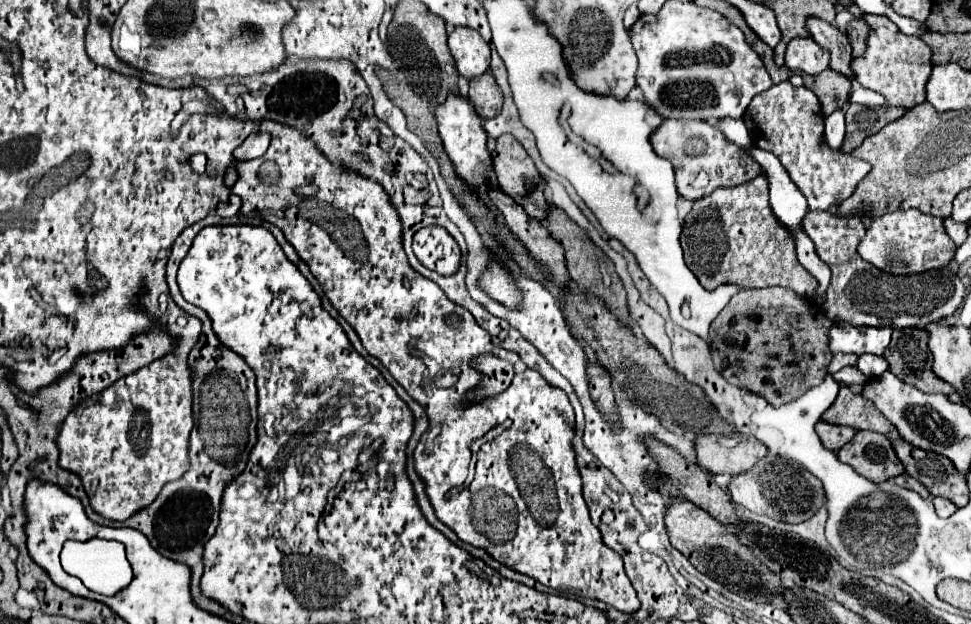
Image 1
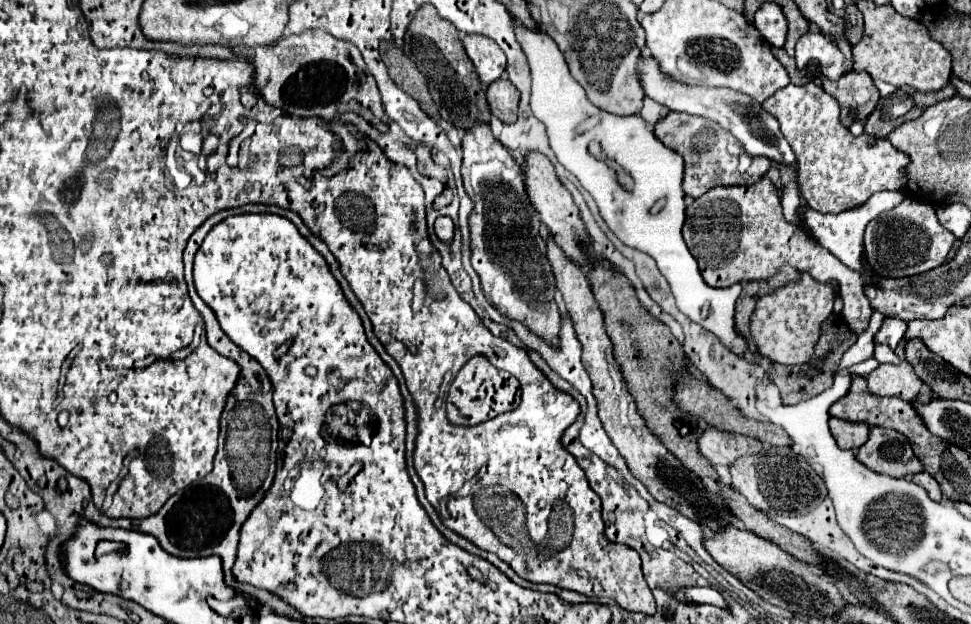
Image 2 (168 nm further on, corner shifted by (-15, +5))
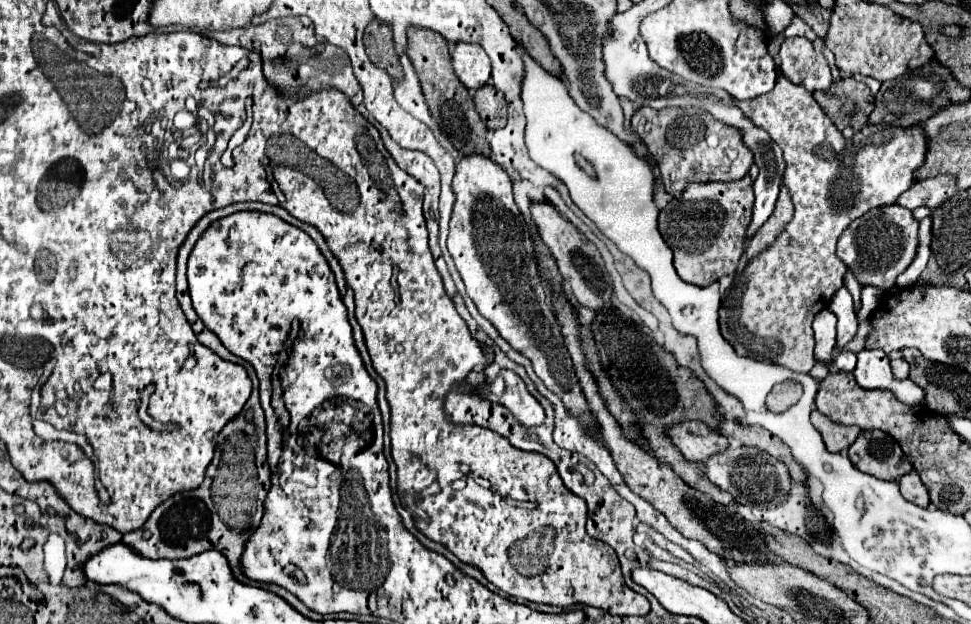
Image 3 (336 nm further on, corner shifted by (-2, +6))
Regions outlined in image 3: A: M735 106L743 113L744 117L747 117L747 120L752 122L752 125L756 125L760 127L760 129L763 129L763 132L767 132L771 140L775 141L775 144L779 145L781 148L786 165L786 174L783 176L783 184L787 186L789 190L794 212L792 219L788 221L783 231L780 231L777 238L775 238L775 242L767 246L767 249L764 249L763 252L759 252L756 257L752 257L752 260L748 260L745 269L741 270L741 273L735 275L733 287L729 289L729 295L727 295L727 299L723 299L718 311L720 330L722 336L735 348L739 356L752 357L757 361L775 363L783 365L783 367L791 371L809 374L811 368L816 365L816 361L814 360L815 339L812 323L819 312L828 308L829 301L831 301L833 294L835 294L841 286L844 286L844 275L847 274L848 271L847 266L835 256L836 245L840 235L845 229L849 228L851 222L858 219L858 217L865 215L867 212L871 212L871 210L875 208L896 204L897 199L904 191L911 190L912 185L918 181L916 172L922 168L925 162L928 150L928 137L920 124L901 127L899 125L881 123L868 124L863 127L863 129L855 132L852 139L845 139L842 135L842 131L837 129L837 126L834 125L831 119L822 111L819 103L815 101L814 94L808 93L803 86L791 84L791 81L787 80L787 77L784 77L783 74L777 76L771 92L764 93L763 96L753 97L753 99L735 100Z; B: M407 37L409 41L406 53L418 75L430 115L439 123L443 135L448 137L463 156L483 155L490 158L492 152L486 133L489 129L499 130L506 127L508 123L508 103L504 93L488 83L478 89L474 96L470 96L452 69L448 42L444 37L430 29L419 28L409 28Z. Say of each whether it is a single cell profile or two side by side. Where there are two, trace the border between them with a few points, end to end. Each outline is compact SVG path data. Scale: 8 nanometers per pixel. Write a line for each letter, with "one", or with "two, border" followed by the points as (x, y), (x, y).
A: one
B: two, border (472, 96), (474, 108), (480, 120), (488, 129)

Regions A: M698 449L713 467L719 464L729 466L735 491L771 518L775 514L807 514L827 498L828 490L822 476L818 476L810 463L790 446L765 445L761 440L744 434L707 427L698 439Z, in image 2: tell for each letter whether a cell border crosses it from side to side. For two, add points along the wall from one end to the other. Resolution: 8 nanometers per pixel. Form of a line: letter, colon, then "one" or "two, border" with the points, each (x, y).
A: two, border (765, 445), (757, 453), (745, 454), (740, 457), (730, 467)

